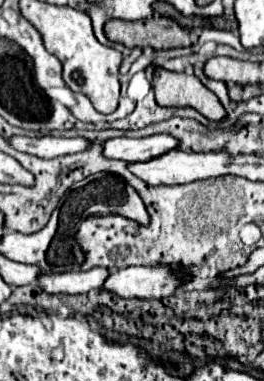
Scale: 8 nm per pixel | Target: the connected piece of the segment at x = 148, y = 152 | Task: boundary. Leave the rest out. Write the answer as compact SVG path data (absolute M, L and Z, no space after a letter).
M151 135L143 139L129 139L129 137L117 137L107 139L101 143L101 151L109 159L121 159L121 161L149 161L151 157L157 157L159 153L171 151L177 147L177 141L171 135Z

